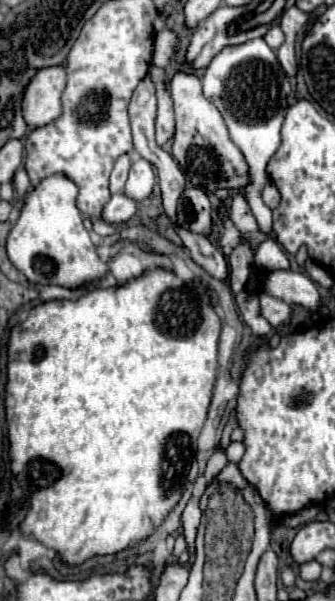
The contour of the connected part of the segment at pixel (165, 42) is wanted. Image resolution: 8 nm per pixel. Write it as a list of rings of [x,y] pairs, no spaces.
[[[160,30],[156,34],[156,40],[154,40],[154,56],[152,56],[152,66],[160,66],[160,68],[166,68],[170,64],[170,58],[174,56],[174,50],[176,50],[176,44],[178,44],[178,38],[172,30]]]

